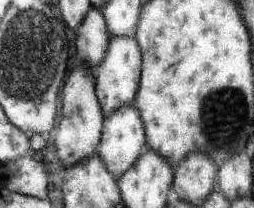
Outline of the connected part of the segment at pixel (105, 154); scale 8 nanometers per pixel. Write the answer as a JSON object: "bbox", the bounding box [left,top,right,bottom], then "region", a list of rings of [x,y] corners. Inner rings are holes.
{"bbox":[98,105,147,175],"region":[[[122,105],[105,117],[98,158],[113,175],[123,175],[147,150],[144,125],[135,106]]]}

